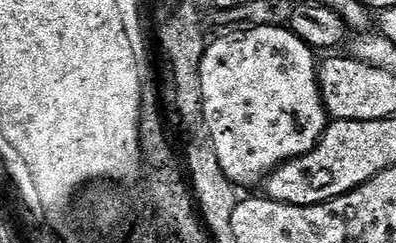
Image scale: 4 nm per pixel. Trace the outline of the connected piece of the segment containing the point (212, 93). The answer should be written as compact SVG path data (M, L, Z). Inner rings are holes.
M283 25L248 26L246 29L235 29L232 31L235 31L232 35L223 35L220 39L215 40L212 38L210 42L208 42L206 49L203 51L203 56L201 57L199 96L203 102L203 126L222 178L226 179L231 185L236 185L236 183L255 182L255 184L258 184L260 181L266 179L267 174L275 167L279 167L282 163L288 163L291 159L301 157L305 153L309 153L313 150L315 148L315 142L323 136L323 130L327 127L329 116L326 109L323 108L323 98L319 93L317 55L312 48L305 45L305 41L301 41L290 29Z

